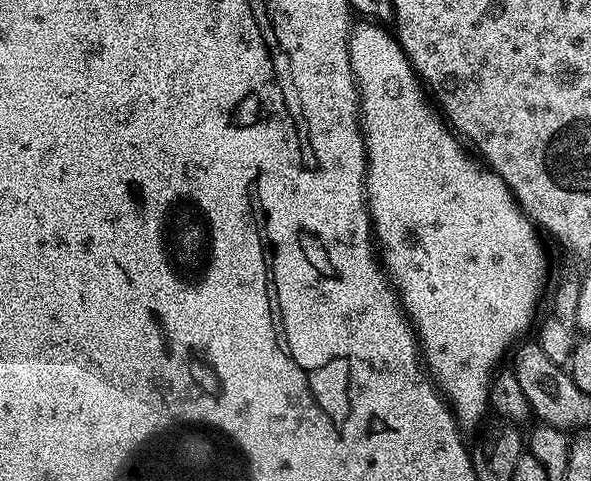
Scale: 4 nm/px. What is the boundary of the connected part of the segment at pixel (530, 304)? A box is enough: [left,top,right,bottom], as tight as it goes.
[349,20,547,427]

